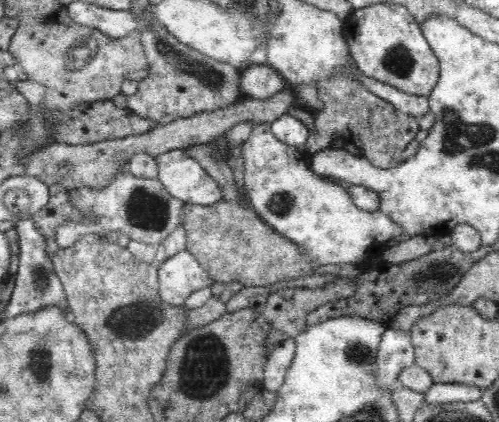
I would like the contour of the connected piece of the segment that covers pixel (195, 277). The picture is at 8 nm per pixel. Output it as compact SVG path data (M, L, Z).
M186 249L158 266L161 300L172 306L184 306L196 290L209 288L213 280Z

